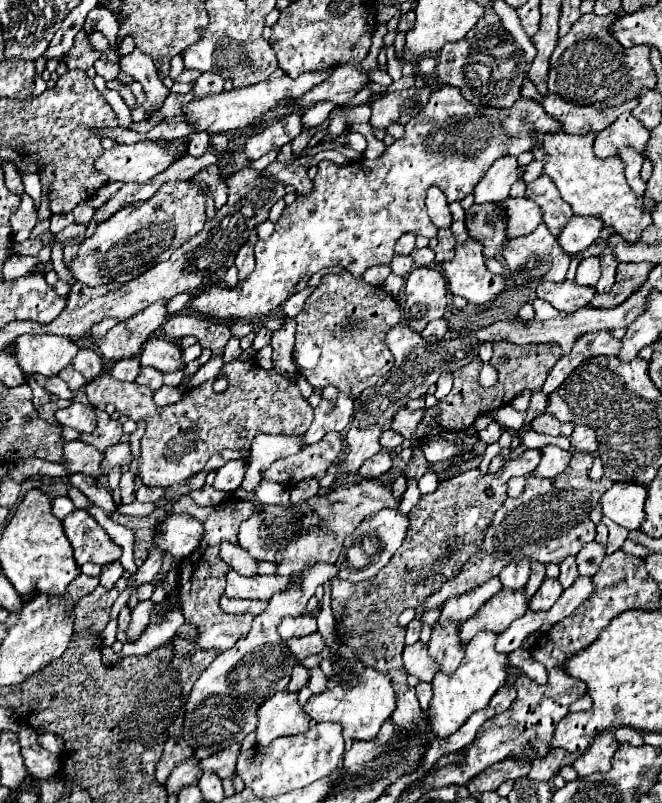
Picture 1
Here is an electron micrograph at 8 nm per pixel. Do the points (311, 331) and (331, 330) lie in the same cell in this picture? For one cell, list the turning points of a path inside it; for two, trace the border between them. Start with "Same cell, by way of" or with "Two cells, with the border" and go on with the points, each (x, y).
Same cell, by way of (321, 333)

